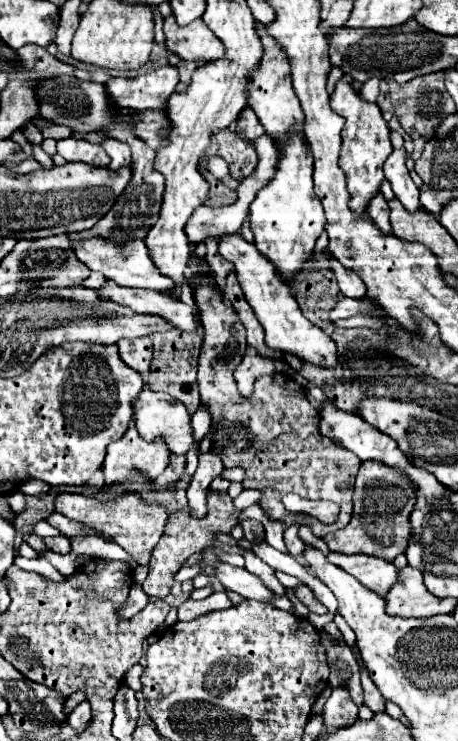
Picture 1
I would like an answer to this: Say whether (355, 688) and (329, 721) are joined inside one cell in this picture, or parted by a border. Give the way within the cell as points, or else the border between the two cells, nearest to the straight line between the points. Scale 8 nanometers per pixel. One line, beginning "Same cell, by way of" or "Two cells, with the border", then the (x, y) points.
Two cells, with the border (333, 688), (347, 686), (351, 698), (354, 700), (354, 703), (356, 703), (356, 705), (358, 706), (358, 718)

